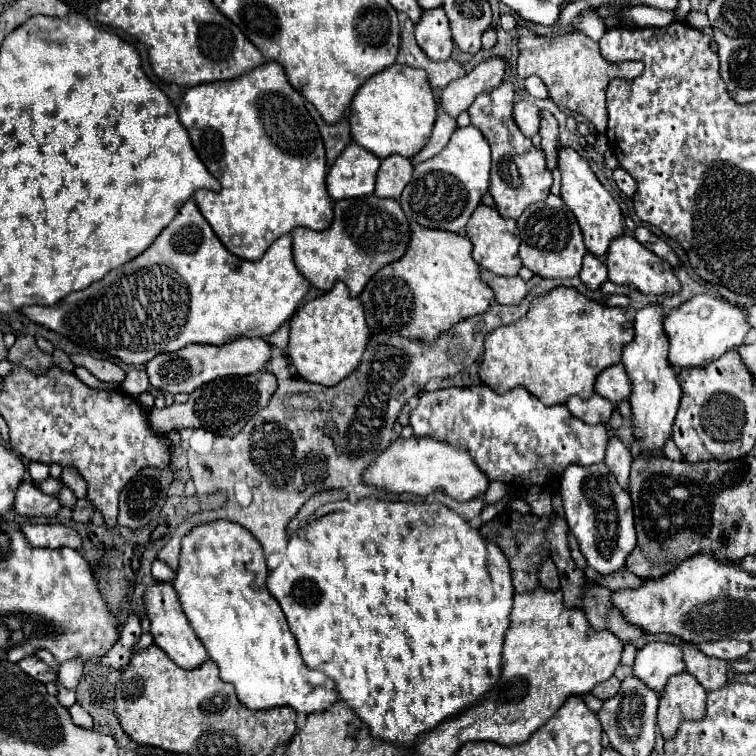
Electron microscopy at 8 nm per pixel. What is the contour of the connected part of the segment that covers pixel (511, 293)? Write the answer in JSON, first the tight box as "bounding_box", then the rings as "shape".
{"bounding_box":[482,270,528,304],"shape":[[[484,270],[482,278],[494,290],[496,302],[500,302],[500,304],[520,304],[528,294],[528,286],[520,276],[506,278],[506,276],[496,276],[494,272]]]}

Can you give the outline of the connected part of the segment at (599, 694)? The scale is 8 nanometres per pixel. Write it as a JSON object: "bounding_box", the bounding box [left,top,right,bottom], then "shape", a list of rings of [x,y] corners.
{"bounding_box":[592,676,620,700],"shape":[[[612,676],[610,680],[598,684],[598,686],[592,690],[592,694],[594,694],[596,698],[600,698],[600,700],[608,700],[608,698],[612,698],[614,694],[618,694],[618,690],[620,690],[620,680],[618,680],[616,676]]]}

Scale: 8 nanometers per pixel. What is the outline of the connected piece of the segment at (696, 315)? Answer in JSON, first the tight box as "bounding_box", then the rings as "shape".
{"bounding_box":[664,294,750,370],"shape":[[[706,294],[694,296],[680,308],[668,312],[664,318],[664,334],[668,336],[668,344],[670,344],[668,364],[676,370],[706,366],[718,360],[728,350],[738,348],[738,344],[744,342],[744,336],[748,330],[750,330],[750,324],[746,322],[744,308],[726,300],[716,300]]]}

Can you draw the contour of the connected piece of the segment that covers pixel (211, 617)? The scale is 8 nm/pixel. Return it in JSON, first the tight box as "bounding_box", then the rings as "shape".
{"bounding_box":[174,520,340,714],"shape":[[[216,520],[196,526],[182,540],[174,588],[180,604],[220,668],[220,678],[234,686],[238,700],[252,712],[290,706],[300,714],[324,712],[340,700],[336,684],[320,670],[310,670],[298,652],[284,612],[266,588],[268,568],[262,546],[242,526]]]}

